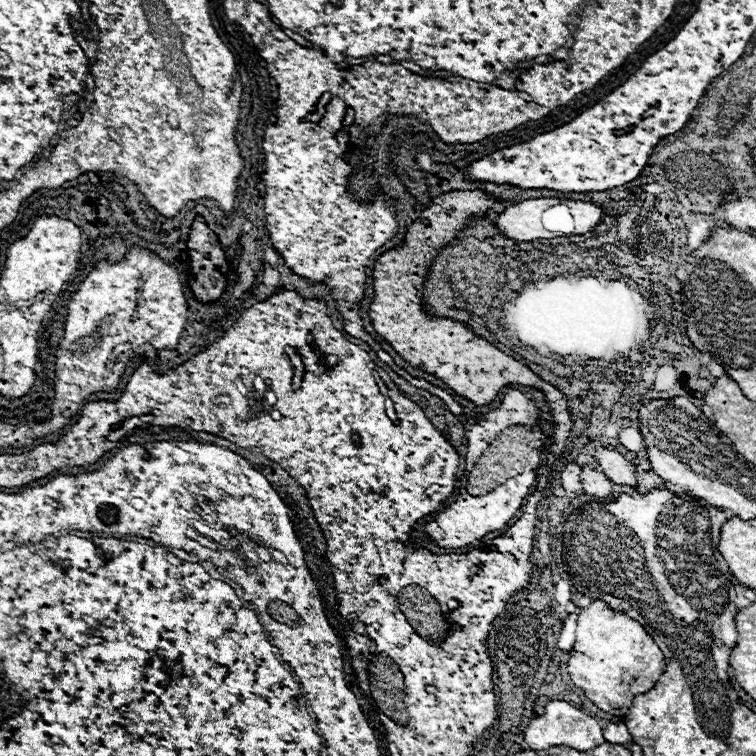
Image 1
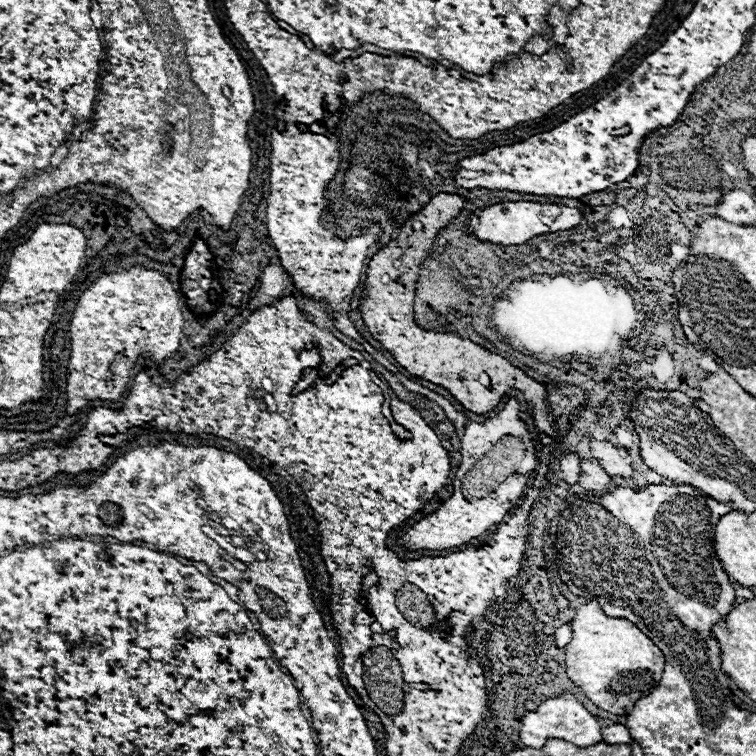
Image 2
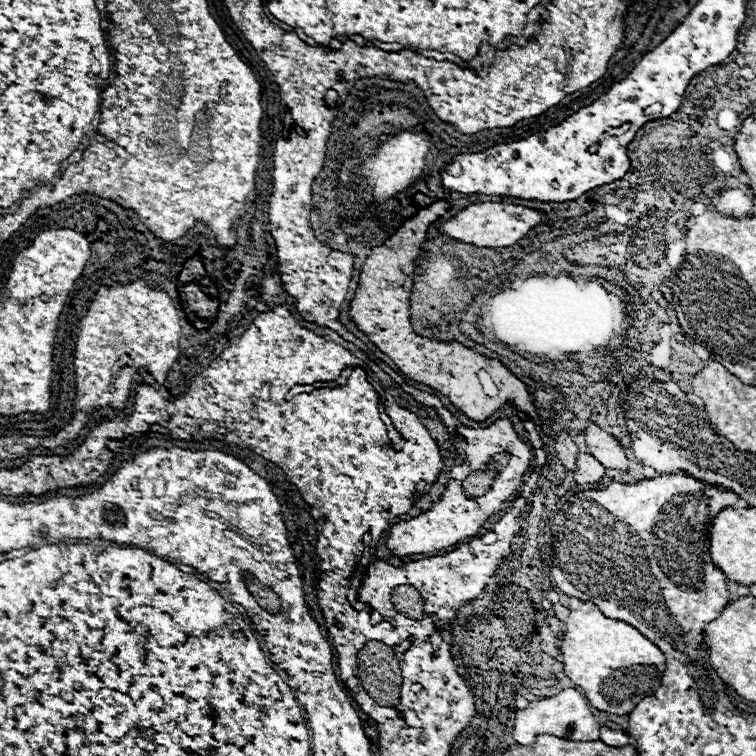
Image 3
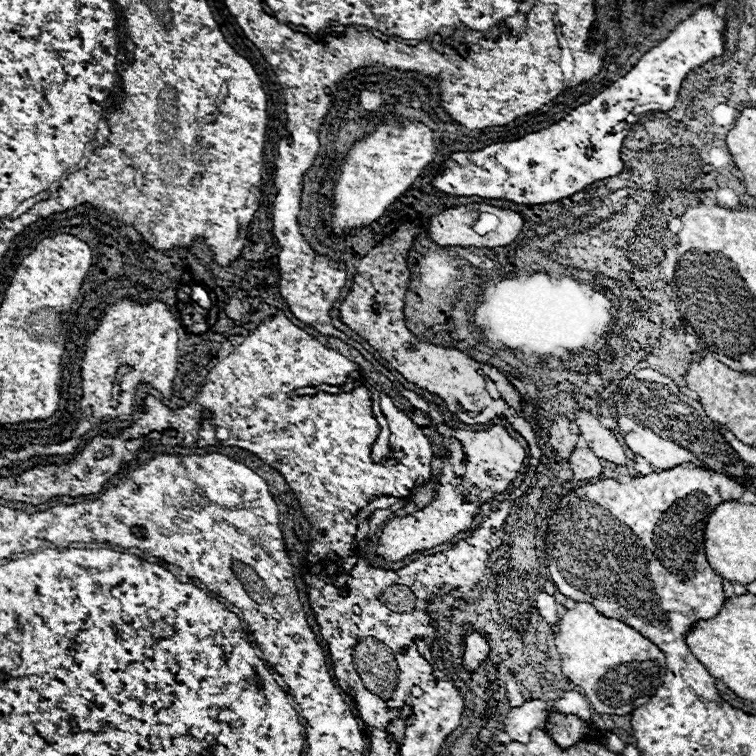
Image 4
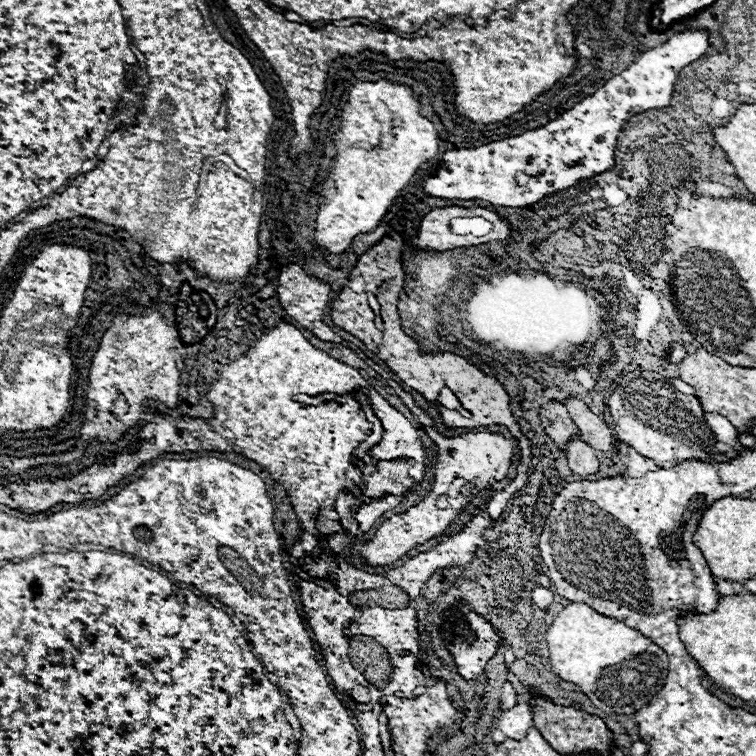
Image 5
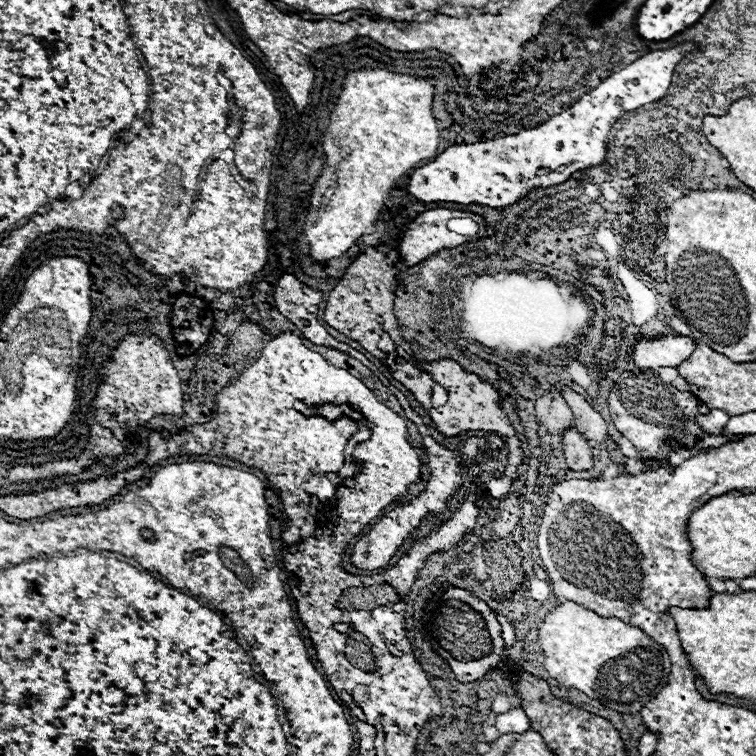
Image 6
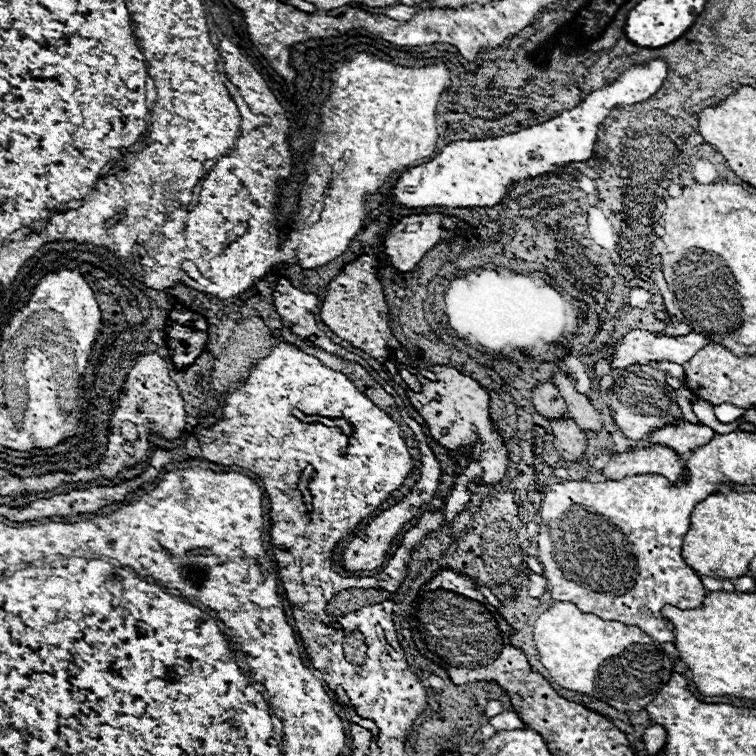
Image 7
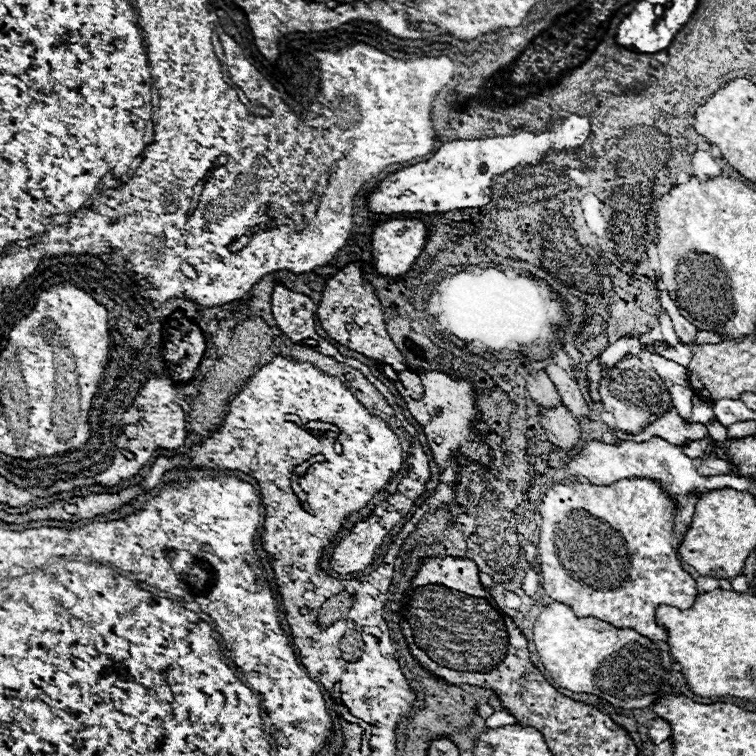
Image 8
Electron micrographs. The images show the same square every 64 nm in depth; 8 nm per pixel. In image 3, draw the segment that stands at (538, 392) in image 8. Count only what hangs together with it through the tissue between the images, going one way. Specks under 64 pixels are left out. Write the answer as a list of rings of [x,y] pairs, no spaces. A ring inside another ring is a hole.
[[[562,432],[556,440],[556,450],[558,450],[558,458],[562,462],[562,466],[568,472],[576,472],[576,456],[578,456],[578,448],[572,442],[572,436],[568,436],[566,432]]]

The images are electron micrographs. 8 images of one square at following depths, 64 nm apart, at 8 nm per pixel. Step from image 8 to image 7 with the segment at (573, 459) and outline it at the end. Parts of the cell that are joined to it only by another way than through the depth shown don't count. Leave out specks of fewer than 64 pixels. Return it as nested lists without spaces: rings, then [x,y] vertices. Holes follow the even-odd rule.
[[[652,444],[648,448],[634,448],[632,452],[624,452],[624,454],[612,454],[610,460],[606,462],[606,466],[602,468],[602,472],[610,478],[610,480],[618,480],[618,478],[626,478],[626,476],[634,476],[634,474],[662,474],[666,476],[670,482],[676,482],[682,474],[684,474],[684,460],[678,460],[678,454],[662,444]]]

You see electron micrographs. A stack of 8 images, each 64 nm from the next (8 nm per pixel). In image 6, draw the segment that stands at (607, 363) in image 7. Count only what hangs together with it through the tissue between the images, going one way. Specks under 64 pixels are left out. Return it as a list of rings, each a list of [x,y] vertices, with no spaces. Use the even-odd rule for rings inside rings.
[[[656,338],[642,340],[634,350],[634,364],[640,368],[678,366],[694,352],[690,338]]]

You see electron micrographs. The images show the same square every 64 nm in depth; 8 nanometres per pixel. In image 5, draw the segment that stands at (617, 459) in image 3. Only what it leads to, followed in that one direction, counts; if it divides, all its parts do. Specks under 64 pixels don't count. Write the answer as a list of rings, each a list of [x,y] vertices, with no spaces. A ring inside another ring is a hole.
[[[570,398],[568,402],[568,412],[574,420],[574,424],[580,430],[580,438],[586,440],[586,444],[590,444],[594,450],[598,452],[618,452],[614,446],[614,438],[612,438],[612,430],[604,424],[604,420],[594,414],[582,400],[578,398]]]

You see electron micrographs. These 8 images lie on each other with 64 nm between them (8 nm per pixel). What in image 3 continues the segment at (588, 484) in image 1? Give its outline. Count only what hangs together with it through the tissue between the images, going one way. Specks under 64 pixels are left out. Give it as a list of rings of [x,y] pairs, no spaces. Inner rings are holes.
[[[578,454],[576,466],[576,484],[598,484],[606,476],[606,468],[590,454]]]

